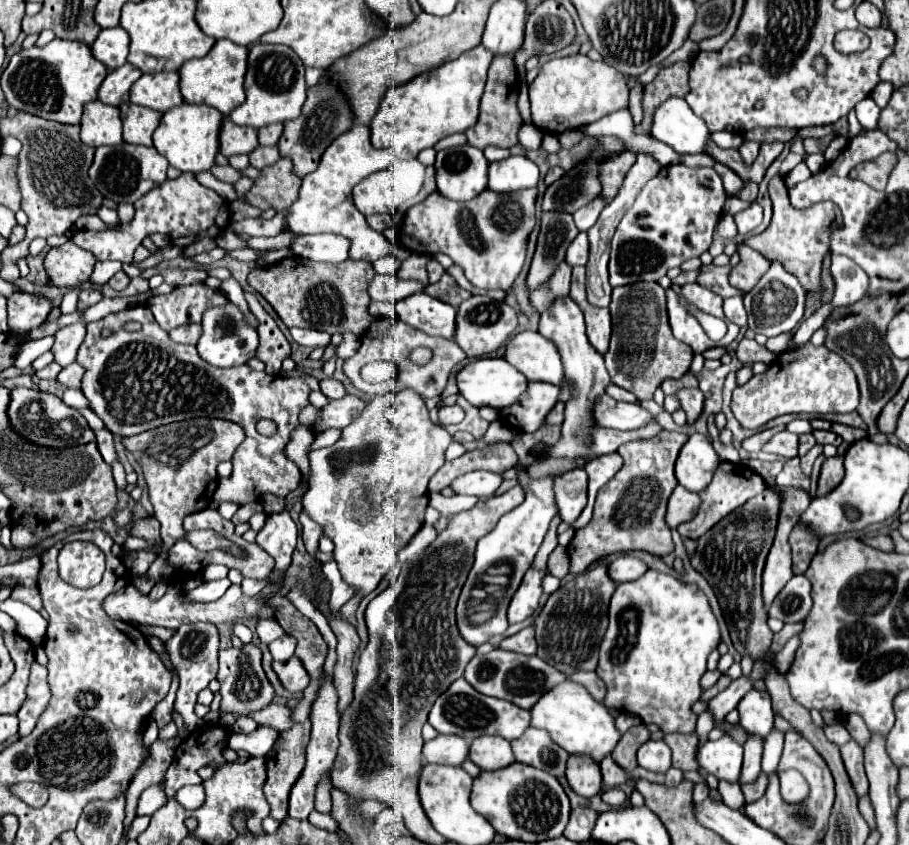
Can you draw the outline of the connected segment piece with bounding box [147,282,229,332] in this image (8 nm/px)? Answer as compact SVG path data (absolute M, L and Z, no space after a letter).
M203 282L177 286L171 294L159 294L147 300L157 324L167 332L183 324L199 324L209 308L225 304L229 304L229 298L221 290L213 290Z

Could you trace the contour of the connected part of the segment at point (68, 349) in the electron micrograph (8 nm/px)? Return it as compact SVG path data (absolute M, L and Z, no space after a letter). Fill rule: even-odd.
M69 324L65 328L61 328L55 334L55 342L53 342L53 356L55 362L59 366L69 366L71 362L75 362L77 356L77 348L85 338L85 324Z

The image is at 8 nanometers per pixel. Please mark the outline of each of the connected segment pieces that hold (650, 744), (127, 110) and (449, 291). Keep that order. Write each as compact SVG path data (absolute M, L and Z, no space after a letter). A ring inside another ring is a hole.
M647 740L637 752L637 764L653 772L667 772L671 768L671 750L663 740Z
M125 102L119 106L123 120L123 140L127 144L153 144L153 132L161 122L161 112L137 106L133 102Z
M443 274L443 278L441 278L439 282L429 284L429 286L425 288L425 292L427 292L429 296L437 298L437 300L443 300L443 302L455 306L455 308L457 308L463 300L467 300L467 298L471 296L471 292L459 288L457 282L455 282L449 274Z

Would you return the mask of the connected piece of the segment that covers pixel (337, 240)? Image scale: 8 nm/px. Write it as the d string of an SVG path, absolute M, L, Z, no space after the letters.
M313 234L313 236L303 236L303 238L295 240L291 250L297 256L303 256L313 262L339 264L349 258L349 246L351 246L351 240L345 236Z

